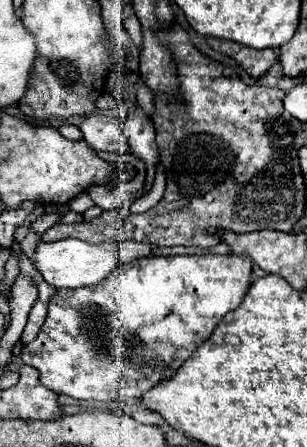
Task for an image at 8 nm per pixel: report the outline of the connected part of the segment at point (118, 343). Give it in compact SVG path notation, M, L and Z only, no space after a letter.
M205 254L205 256L151 256L151 258L141 258L141 260L133 260L129 264L119 264L105 280L101 280L101 284L93 286L93 288L73 288L73 292L55 292L49 300L49 310L47 310L47 318L37 334L37 338L33 342L29 342L27 346L23 346L23 354L21 360L29 366L35 366L41 372L41 382L57 392L57 394L67 394L71 398L77 400L101 400L101 402L111 402L119 396L127 396L127 398L141 398L141 392L147 392L149 388L153 388L155 384L159 384L159 380L173 376L179 368L181 362L173 362L175 352L185 348L185 356L189 356L191 352L195 352L195 348L213 332L213 328L219 324L219 320L235 310L243 296L245 290L251 284L251 260L249 256L237 256L237 254Z

